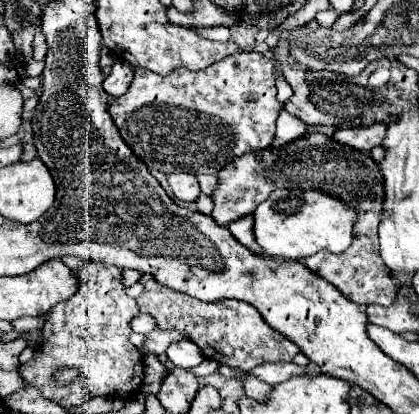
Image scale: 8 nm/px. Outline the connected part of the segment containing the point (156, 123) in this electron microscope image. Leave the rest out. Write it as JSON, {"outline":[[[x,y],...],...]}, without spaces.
{"outline":[[[237,52],[205,70],[175,70],[175,74],[159,76],[155,72],[135,68],[135,78],[127,92],[109,102],[109,114],[125,138],[127,146],[141,158],[149,170],[189,172],[189,174],[215,174],[219,166],[247,150],[263,150],[271,146],[275,136],[275,118],[283,110],[277,102],[273,62],[259,52]]]}

